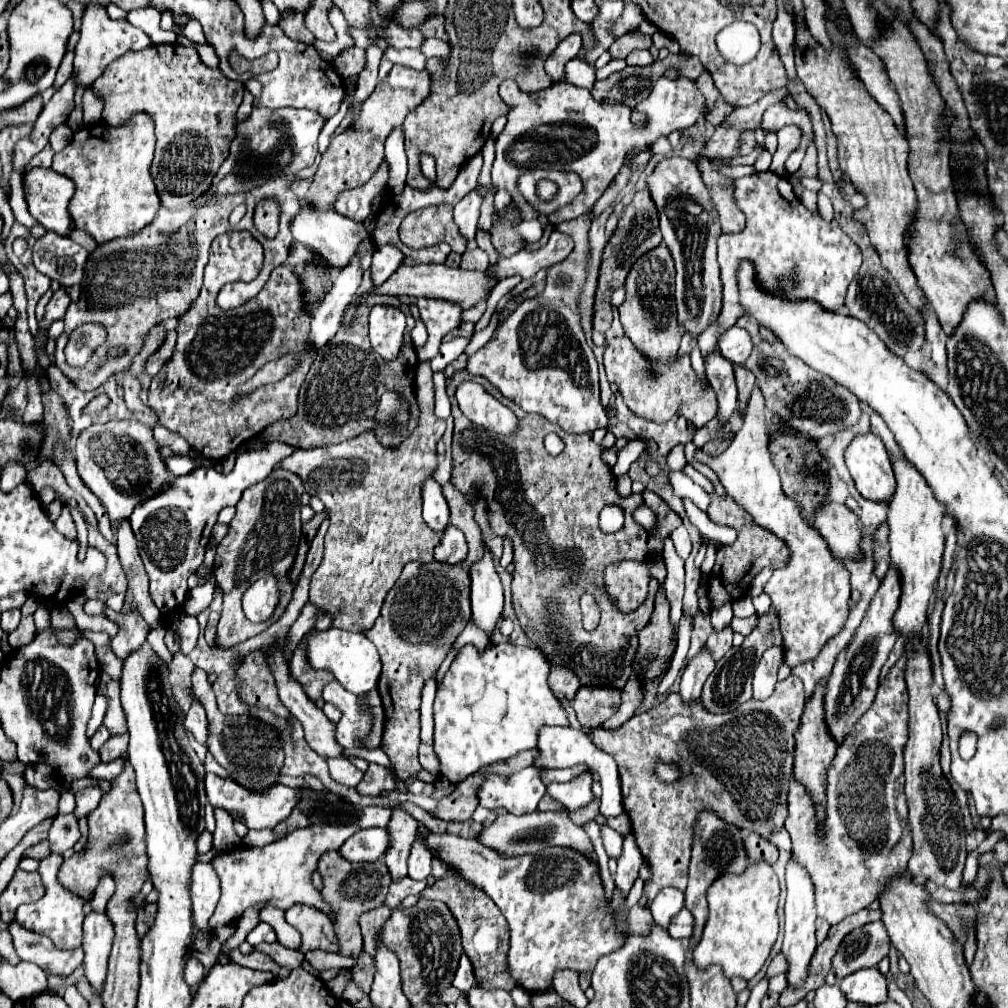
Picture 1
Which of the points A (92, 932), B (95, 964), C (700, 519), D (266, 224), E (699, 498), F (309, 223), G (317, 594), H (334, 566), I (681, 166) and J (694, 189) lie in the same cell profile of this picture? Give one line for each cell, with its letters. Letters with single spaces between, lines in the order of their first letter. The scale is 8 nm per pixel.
A B
C
D
E
F
G H
I J

